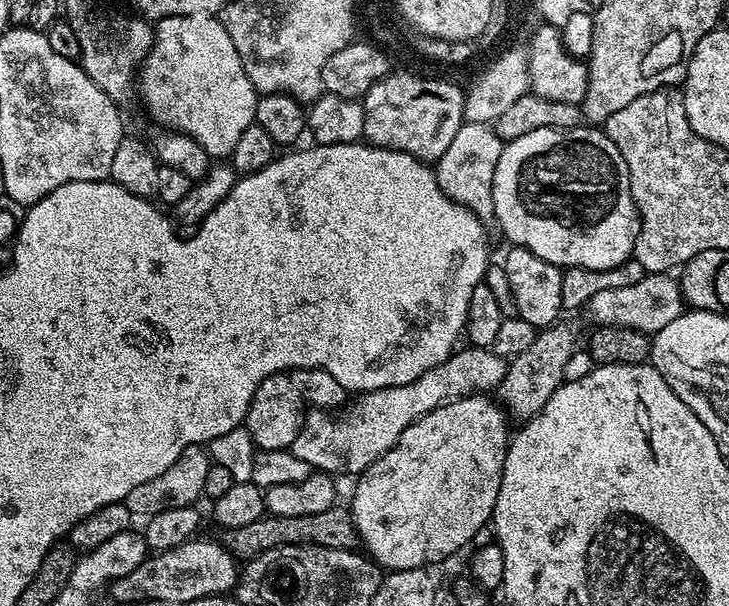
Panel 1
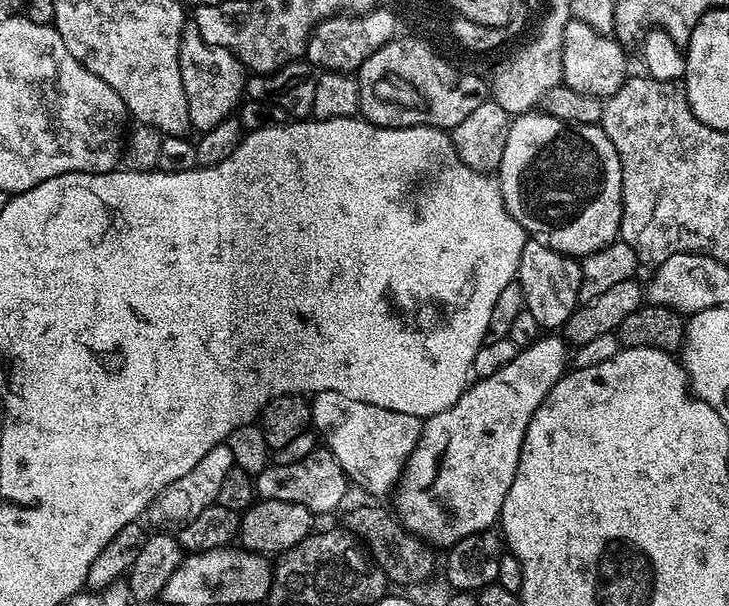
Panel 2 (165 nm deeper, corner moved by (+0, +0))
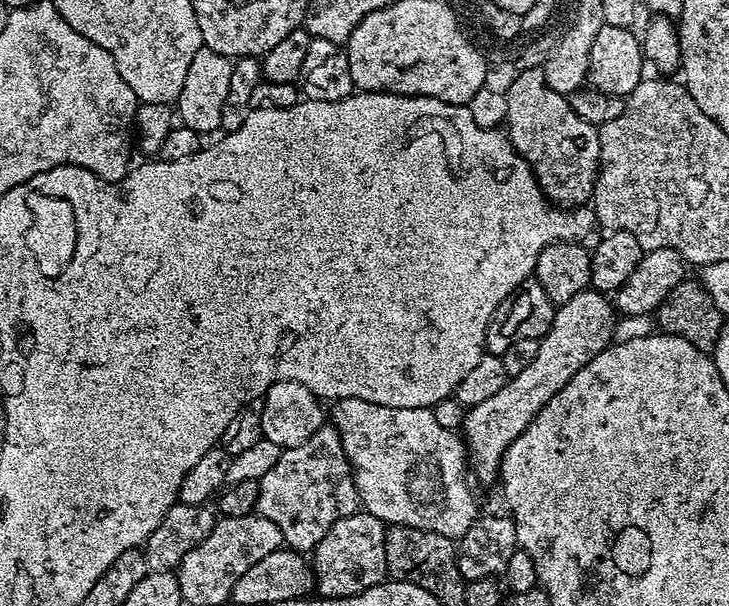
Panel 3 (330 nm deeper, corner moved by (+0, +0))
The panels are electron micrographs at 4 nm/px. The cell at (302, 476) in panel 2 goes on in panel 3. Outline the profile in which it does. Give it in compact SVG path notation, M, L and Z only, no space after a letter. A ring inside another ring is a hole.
M331 422L324 423L318 431L310 434L310 438L302 442L302 446L283 449L278 462L274 462L274 467L259 482L256 512L270 518L270 522L274 522L278 530L282 530L285 545L301 554L311 553L318 542L326 538L326 530L330 530L330 526L334 526L338 518L346 518L361 507L360 495L352 477L352 467L346 458L346 450L342 450L342 438L336 425Z

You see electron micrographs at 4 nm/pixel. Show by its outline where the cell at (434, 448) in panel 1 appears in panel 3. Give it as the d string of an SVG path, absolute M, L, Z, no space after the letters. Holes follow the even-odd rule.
M589 290L574 294L570 302L559 305L556 317L550 330L541 338L538 354L527 366L526 370L511 377L486 402L478 402L478 406L467 409L462 425L462 439L466 445L466 464L471 475L476 476L484 484L496 484L500 475L500 463L514 438L530 426L530 422L594 358L603 348L613 343L612 331L616 325L618 313L613 301L605 293Z

